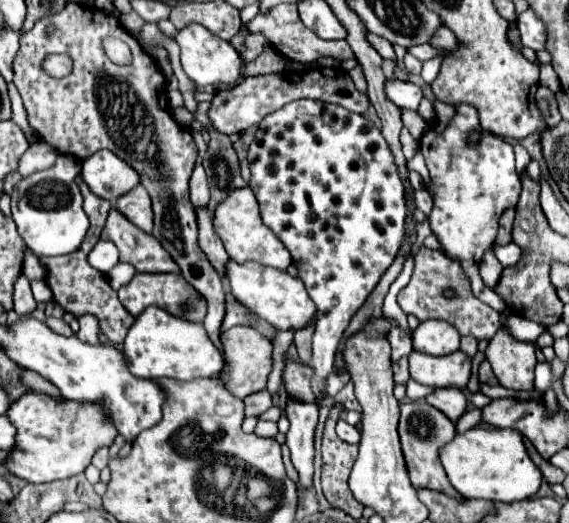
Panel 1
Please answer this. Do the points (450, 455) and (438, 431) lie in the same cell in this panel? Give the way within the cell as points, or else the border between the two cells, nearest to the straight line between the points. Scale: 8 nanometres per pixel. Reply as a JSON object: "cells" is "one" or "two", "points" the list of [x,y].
{"cells":"two","points":[[456,434],[453,440],[443,445],[438,452],[450,484],[459,495],[462,495],[462,498]]}

